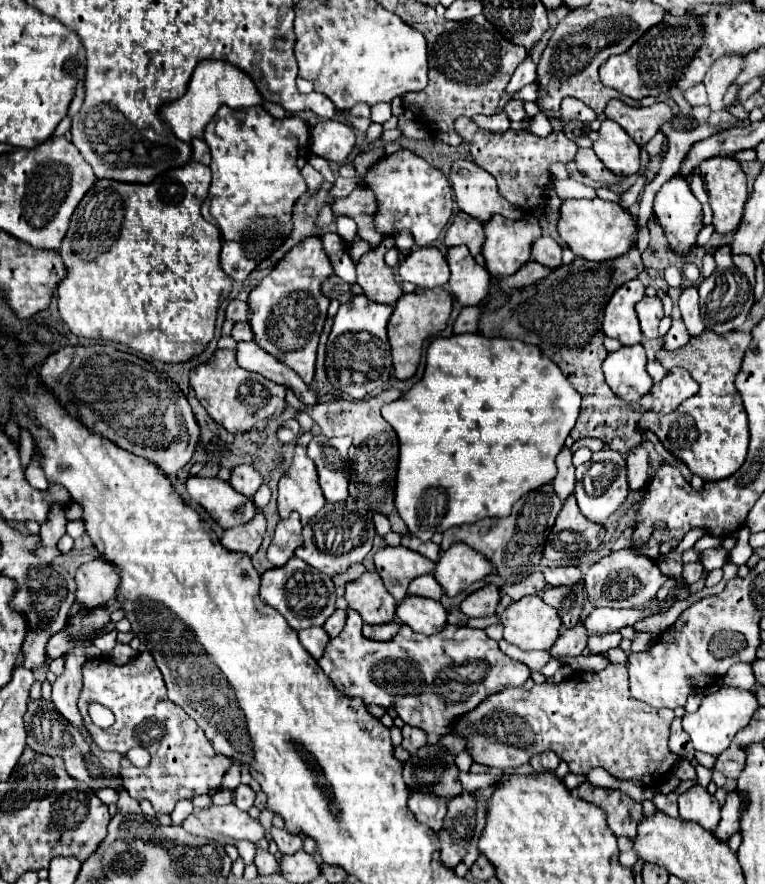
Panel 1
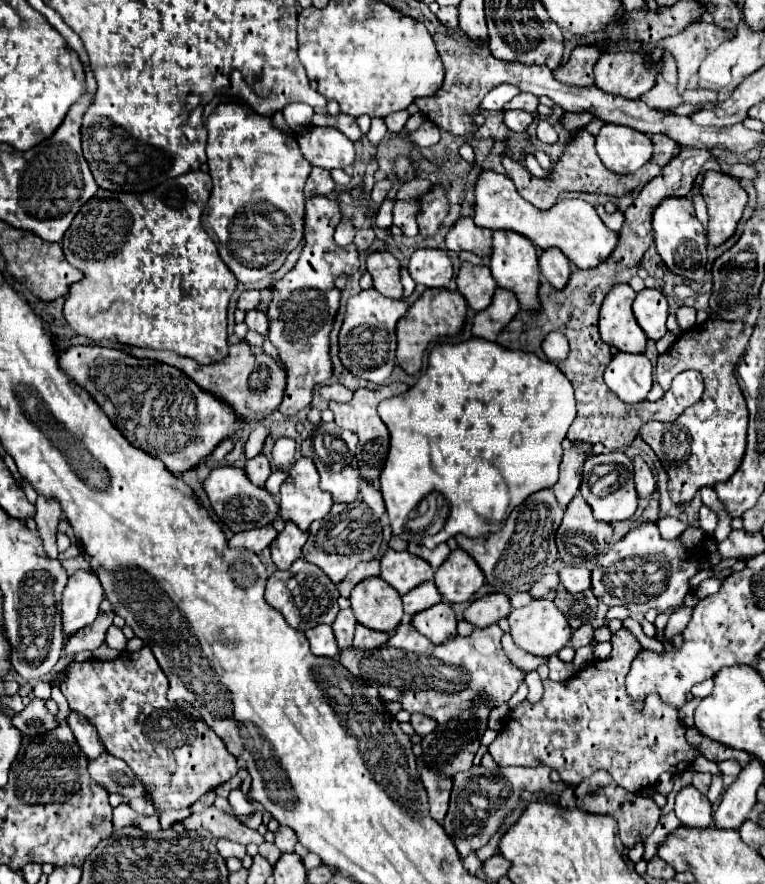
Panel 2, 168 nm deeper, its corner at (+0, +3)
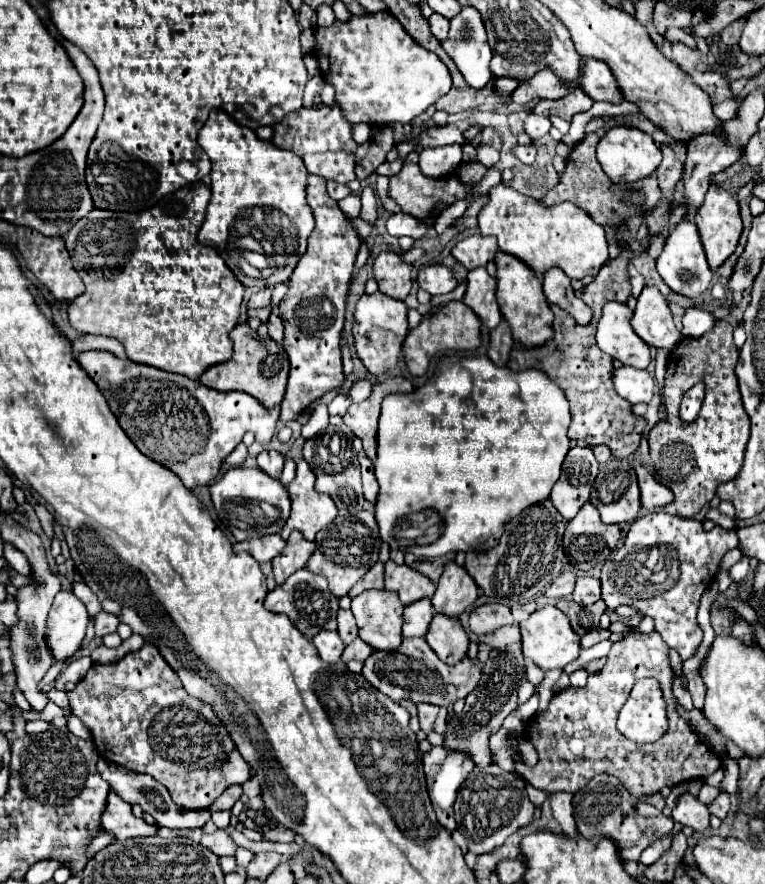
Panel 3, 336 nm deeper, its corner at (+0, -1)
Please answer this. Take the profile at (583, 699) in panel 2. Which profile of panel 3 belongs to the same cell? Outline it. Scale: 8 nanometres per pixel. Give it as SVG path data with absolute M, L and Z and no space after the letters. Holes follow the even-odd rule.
M634 633L614 643L606 657L606 665L602 671L588 675L588 685L584 689L566 687L554 695L542 715L536 715L528 723L528 739L534 743L540 761L536 767L528 767L520 753L516 753L516 773L548 795L558 791L578 793L594 775L608 773L620 779L634 797L648 797L660 793L664 785L674 787L690 779L712 775L720 769L720 757L678 715L672 679L674 671L668 659L668 645L664 645L660 633ZM638 677L656 677L664 689L670 729L656 743L634 743L616 729L618 713Z

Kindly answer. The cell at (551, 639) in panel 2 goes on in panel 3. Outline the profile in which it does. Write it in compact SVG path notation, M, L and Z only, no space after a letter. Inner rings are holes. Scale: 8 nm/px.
M546 605L534 611L526 621L520 625L522 629L522 649L524 657L532 659L540 669L564 669L568 663L578 659L580 653L580 637L572 631L568 617L554 605Z

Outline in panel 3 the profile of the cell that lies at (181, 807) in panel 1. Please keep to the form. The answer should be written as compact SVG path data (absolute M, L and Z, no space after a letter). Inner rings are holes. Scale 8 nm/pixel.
M110 791L108 805L100 819L100 833L112 833L116 841L124 841L130 837L156 835L156 827L133 815L130 803L126 803L120 795Z

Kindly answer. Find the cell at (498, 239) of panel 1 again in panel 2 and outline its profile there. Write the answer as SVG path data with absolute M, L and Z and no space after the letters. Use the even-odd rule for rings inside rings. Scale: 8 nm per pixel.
M494 231L492 235L492 257L490 257L490 271L494 281L504 287L512 289L520 301L522 309L536 309L538 307L538 285L540 285L540 269L538 269L538 253L532 241L524 235L514 231Z

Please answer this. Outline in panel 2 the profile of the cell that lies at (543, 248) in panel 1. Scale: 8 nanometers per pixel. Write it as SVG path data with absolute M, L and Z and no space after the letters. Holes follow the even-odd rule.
M544 249L538 257L540 261L540 273L546 277L546 281L556 287L564 289L568 277L570 277L570 261L560 253L560 249Z

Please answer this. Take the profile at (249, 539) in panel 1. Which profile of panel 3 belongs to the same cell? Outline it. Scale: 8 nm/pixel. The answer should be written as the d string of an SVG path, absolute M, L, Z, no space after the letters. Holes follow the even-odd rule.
M266 535L266 537L258 537L258 539L246 539L242 543L234 545L234 551L246 551L250 553L258 563L266 563L272 561L276 555L282 553L286 541L280 535Z

